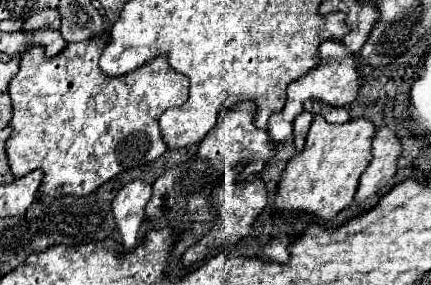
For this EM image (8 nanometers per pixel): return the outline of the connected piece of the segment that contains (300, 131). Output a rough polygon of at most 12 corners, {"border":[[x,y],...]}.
{"border":[[300,113],[294,119],[296,151],[304,149],[312,115]]}

